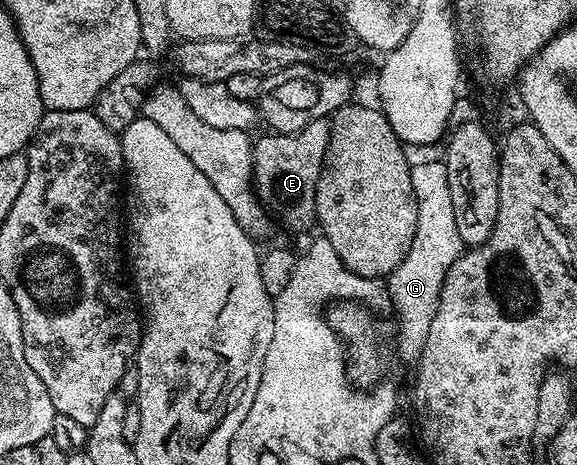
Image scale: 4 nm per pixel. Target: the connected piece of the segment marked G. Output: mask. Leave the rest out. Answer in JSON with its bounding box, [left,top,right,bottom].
[387,160,463,367]

